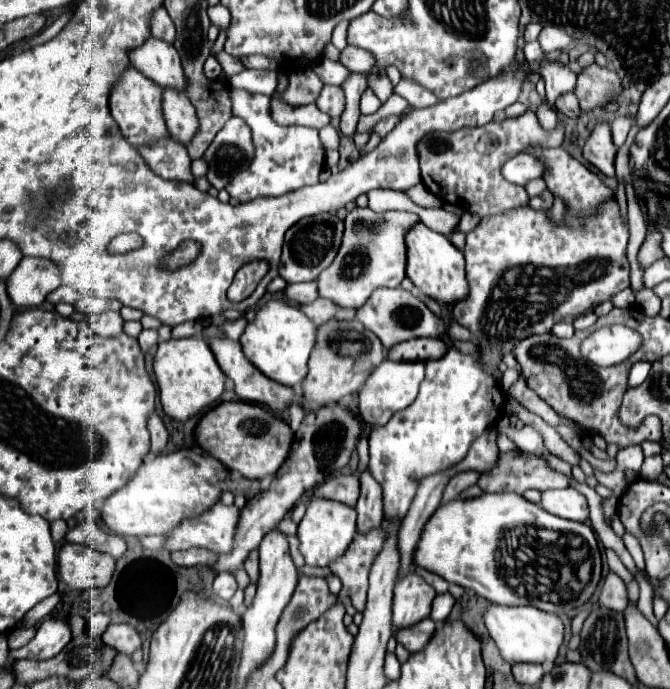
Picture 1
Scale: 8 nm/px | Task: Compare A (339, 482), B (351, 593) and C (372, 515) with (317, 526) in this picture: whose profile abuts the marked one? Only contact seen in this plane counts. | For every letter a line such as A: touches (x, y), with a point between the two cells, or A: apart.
A: touches (334, 500)
B: touches (345, 552)
C: touches (356, 519)

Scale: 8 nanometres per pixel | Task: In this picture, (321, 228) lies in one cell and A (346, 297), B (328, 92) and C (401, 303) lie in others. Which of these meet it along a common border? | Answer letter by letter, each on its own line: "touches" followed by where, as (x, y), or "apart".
A: touches (325, 268)
B: apart
C: apart

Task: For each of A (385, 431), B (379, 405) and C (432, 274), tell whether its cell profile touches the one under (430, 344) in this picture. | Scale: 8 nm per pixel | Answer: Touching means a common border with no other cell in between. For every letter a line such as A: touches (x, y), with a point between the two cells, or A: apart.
A: touches (440, 357)
B: touches (404, 360)
C: apart

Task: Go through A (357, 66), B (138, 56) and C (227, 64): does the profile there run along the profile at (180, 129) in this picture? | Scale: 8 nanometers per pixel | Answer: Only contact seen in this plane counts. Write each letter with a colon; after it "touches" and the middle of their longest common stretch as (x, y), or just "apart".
A: apart
B: touches (174, 88)
C: apart

